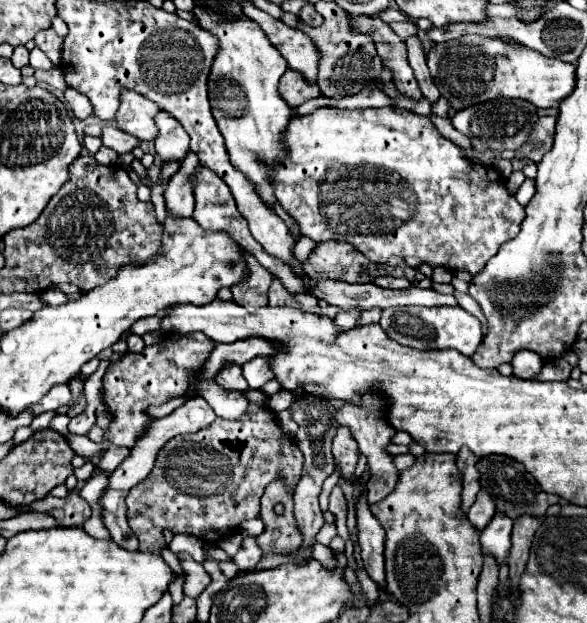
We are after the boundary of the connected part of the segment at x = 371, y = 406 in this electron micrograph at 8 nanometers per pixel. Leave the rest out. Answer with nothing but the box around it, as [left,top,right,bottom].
[339,396,399,504]

